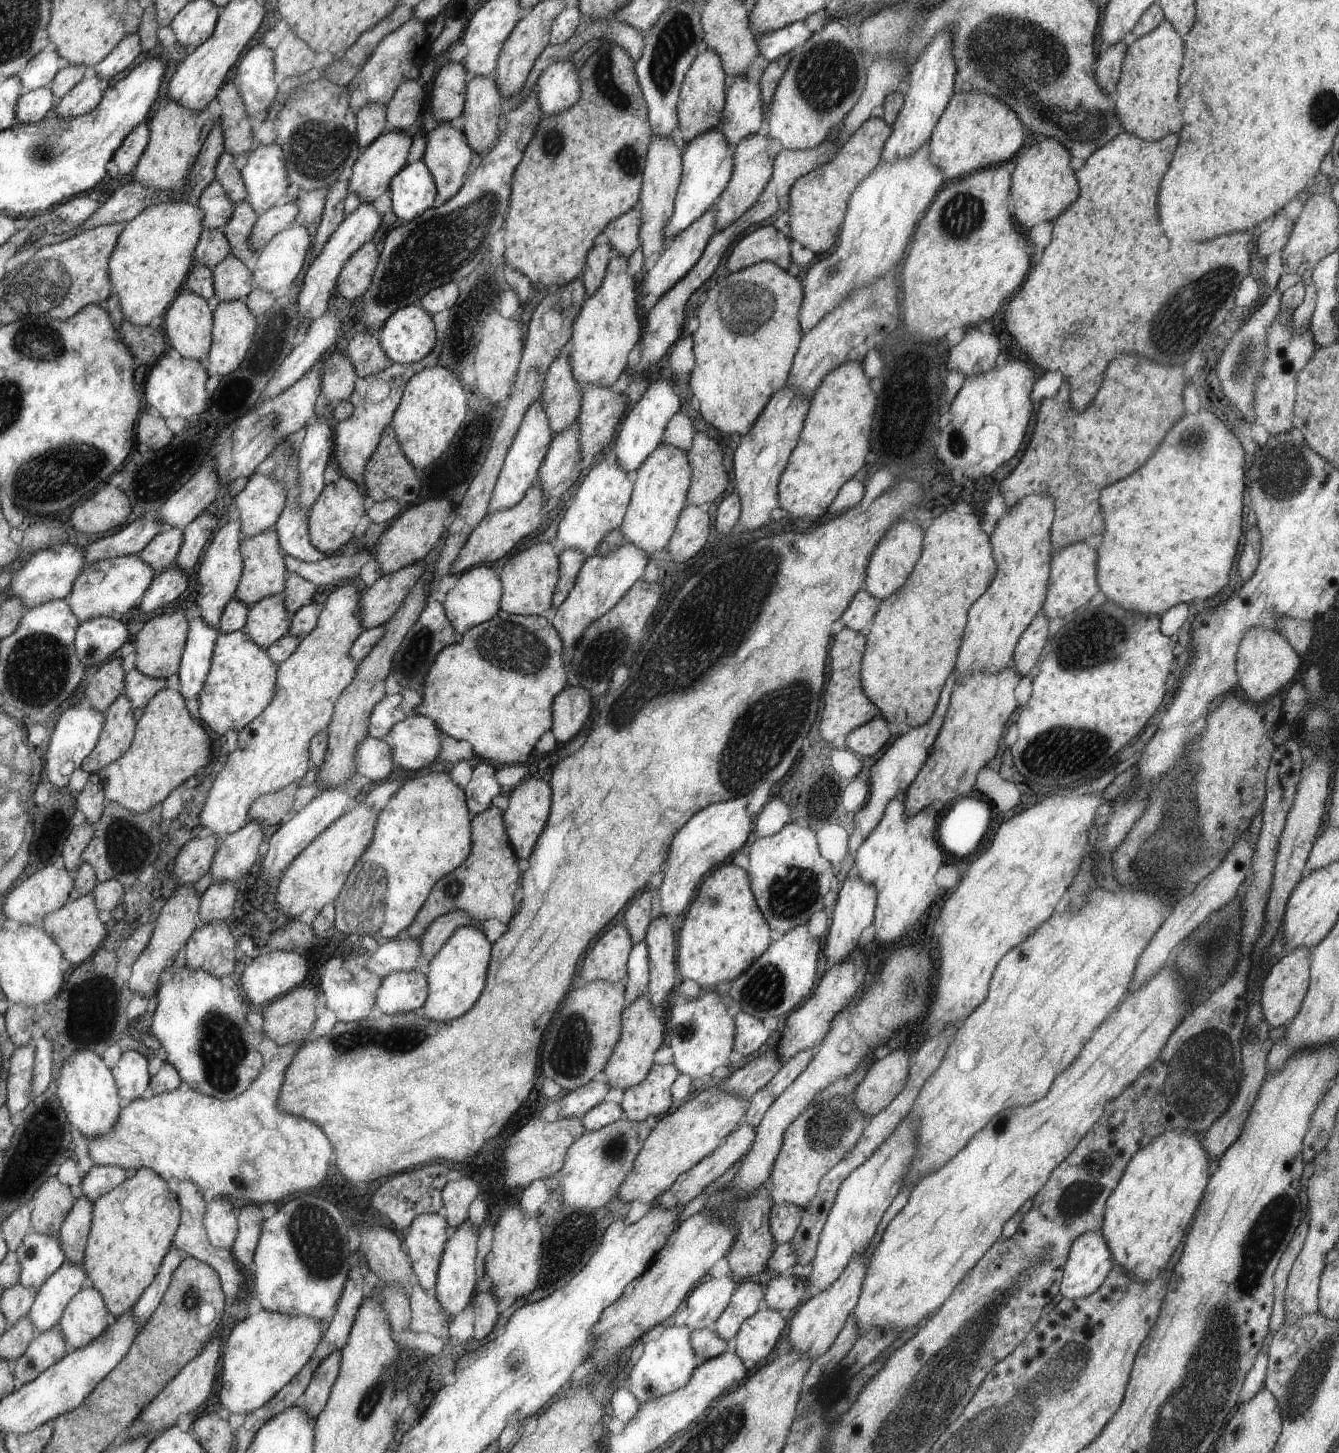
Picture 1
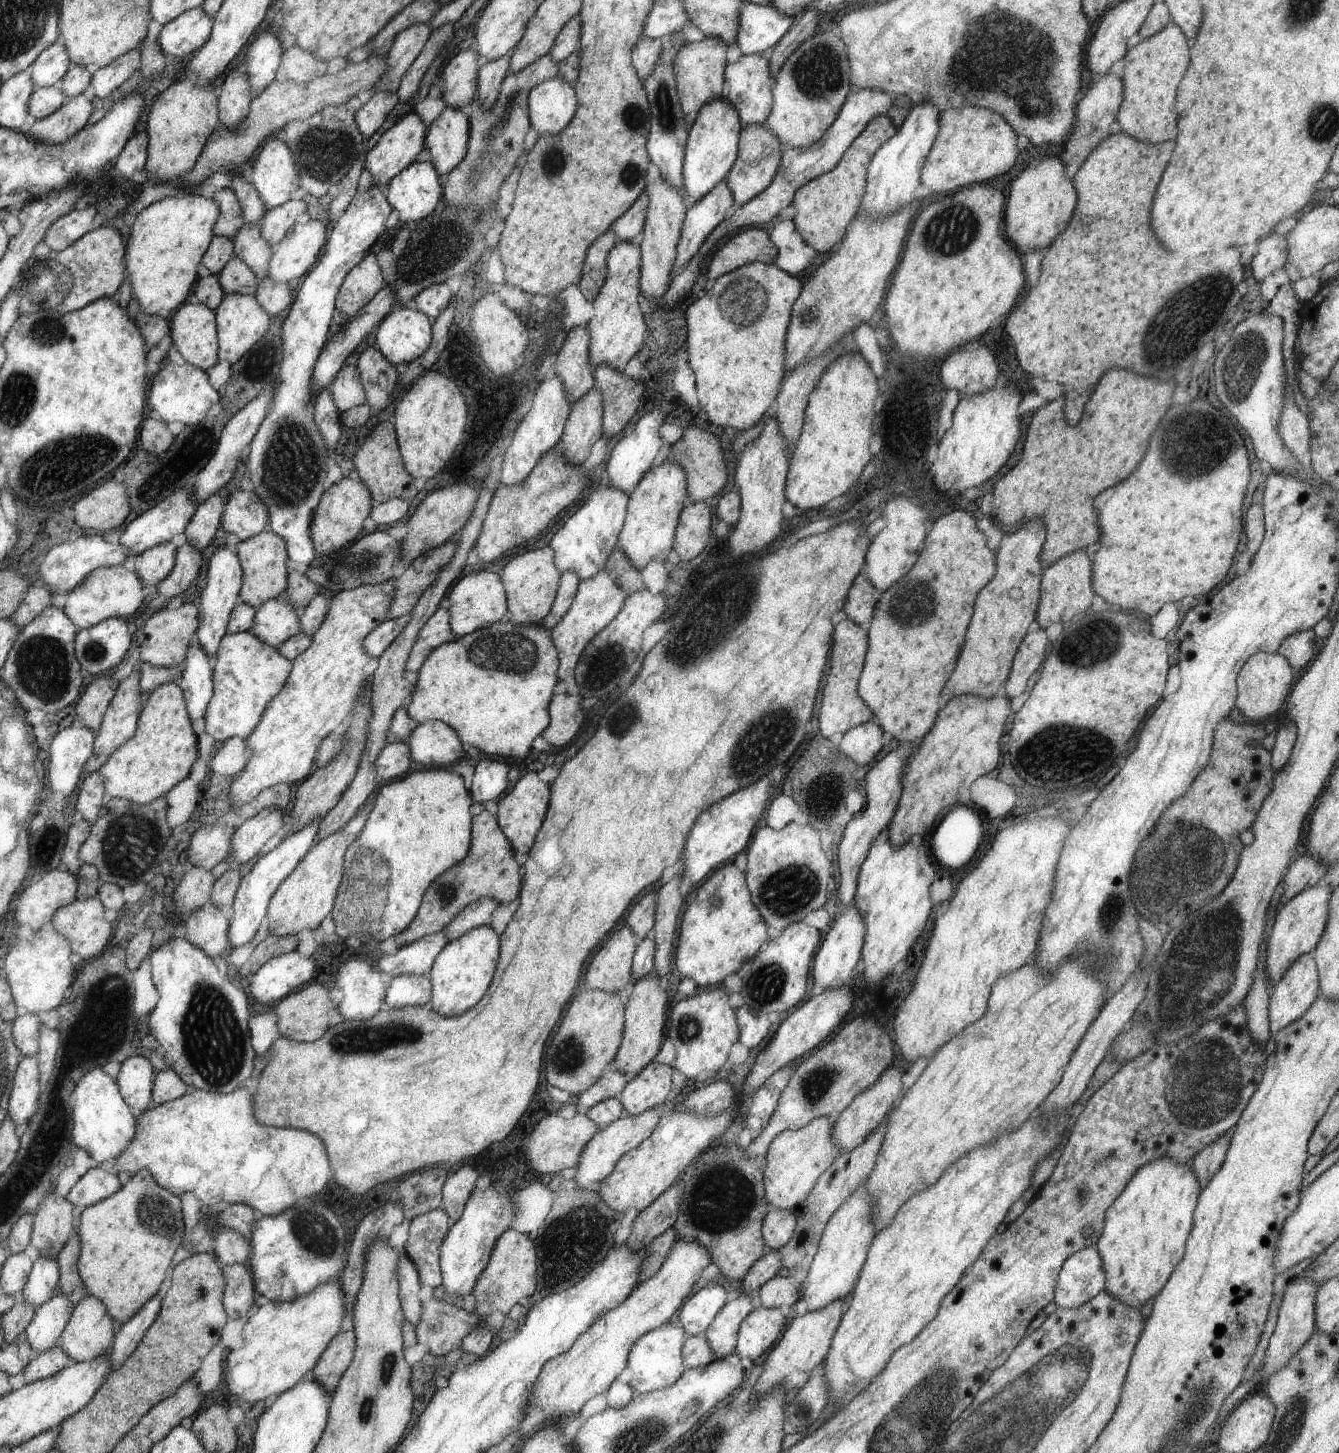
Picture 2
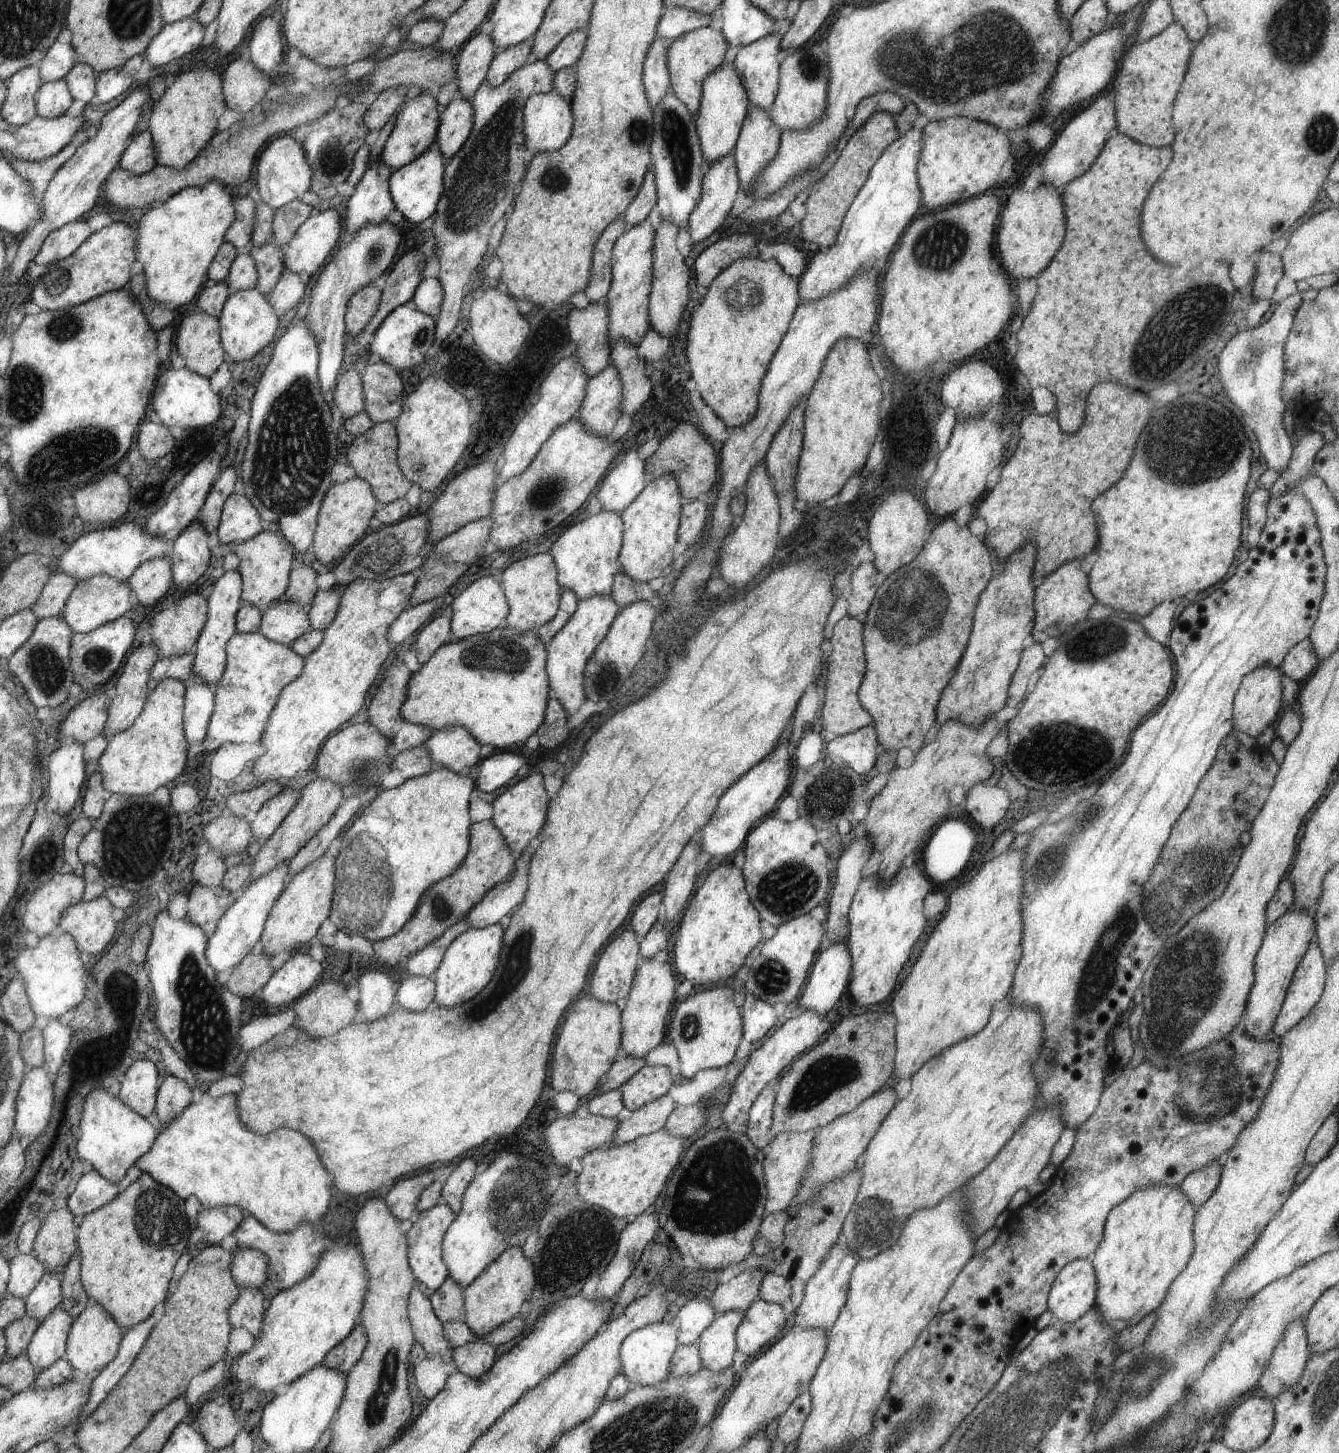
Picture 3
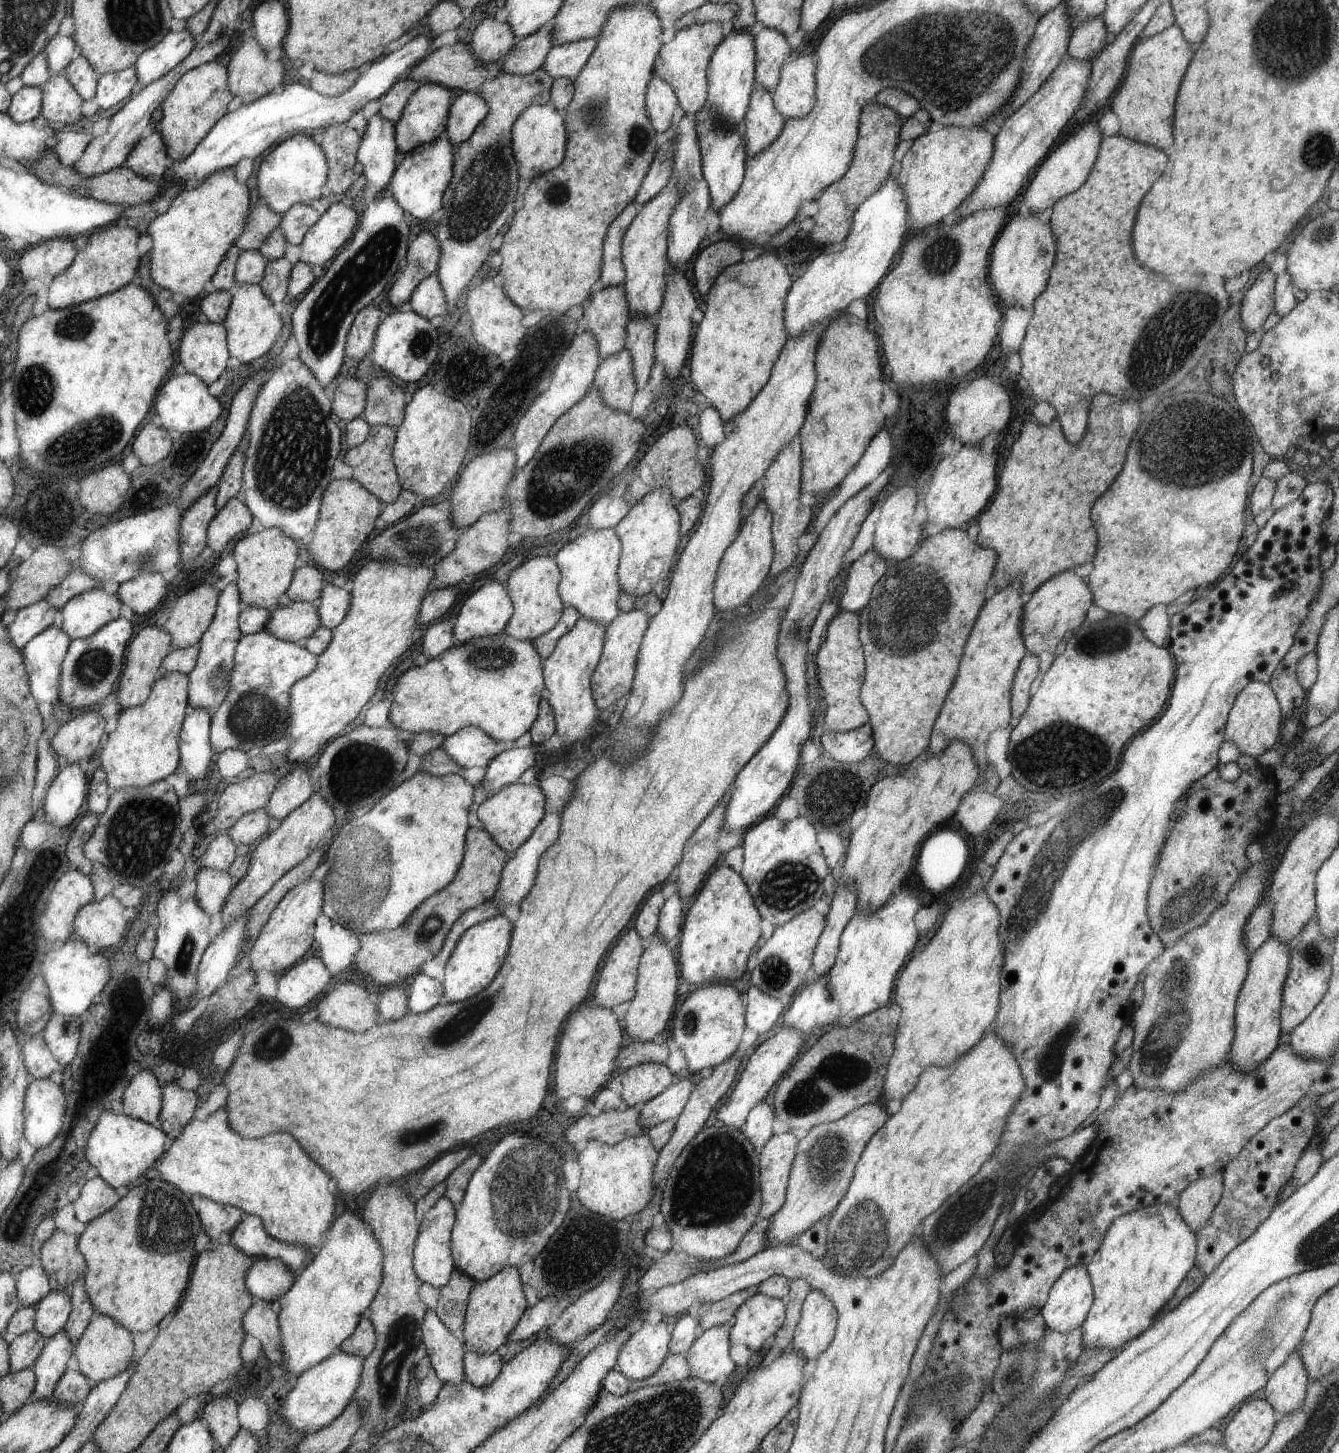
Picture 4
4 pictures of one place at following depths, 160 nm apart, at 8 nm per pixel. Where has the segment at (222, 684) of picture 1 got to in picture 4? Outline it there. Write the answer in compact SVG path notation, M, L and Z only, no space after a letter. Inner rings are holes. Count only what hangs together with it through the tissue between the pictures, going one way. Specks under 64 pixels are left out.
M264 630L262 633L242 635L236 645L234 660L229 694L212 713L209 737L216 754L236 749L257 755L270 742L284 738L293 684L314 672L318 657L302 643L279 639Z

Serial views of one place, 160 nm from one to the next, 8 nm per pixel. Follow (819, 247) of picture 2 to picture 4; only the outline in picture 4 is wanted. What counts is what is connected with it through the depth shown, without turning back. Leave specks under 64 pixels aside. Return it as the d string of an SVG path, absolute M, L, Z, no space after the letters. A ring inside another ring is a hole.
M876 101L866 103L859 118L859 135L853 163L839 181L818 194L816 200L819 208L812 217L815 227L810 232L810 238L824 245L844 242L858 207L890 177L894 152L900 140L914 140L929 132L928 127L932 121L931 116L922 108L910 118L904 119L895 110Z

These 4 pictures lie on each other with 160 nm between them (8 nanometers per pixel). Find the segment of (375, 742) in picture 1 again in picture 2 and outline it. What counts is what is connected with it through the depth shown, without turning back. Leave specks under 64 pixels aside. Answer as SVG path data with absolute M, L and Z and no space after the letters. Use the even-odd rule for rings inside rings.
M390 743L380 751L377 773L390 778L402 778L412 771L414 760L408 743Z

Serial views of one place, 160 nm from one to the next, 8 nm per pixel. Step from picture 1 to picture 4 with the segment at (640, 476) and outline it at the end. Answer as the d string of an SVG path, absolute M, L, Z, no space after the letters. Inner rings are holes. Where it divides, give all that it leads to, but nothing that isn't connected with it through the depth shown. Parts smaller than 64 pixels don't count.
M657 488L636 502L629 514L617 524L615 533L622 543L617 575L622 591L641 597L652 593L658 582L670 578L670 570L679 559L672 554L680 540L680 519L673 493L667 488Z

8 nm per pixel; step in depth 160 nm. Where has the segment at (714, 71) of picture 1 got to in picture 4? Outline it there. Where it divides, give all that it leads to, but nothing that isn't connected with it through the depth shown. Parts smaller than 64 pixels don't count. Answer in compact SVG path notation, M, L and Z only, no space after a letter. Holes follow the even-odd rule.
M705 22L681 28L674 38L661 48L654 74L664 79L677 96L678 104L686 113L697 113L706 108L709 100L708 68L713 52L724 40L722 23Z

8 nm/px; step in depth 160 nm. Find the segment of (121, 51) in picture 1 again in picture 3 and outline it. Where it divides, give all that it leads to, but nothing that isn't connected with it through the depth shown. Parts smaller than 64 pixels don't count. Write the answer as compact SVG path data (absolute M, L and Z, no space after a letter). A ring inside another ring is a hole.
M140 55L130 59L124 67L107 70L98 74L95 82L96 94L94 100L96 104L106 104L120 94L124 94L132 84L134 84L134 74L138 72L142 64Z

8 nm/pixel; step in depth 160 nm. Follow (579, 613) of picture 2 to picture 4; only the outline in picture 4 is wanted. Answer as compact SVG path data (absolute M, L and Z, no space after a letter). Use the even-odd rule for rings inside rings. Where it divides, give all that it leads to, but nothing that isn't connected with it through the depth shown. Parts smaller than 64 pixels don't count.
M580 617L574 628L557 642L554 652L544 660L547 701L555 716L555 732L563 746L590 738L592 726L598 720L598 708L590 690L590 676L597 670L604 650L606 626Z

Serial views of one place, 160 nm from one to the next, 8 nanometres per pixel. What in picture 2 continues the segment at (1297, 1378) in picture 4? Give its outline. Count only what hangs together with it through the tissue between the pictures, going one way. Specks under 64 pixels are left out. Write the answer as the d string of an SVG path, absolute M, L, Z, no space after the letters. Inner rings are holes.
M1295 1276L1287 1282L1281 1306L1278 1309L1277 1325L1274 1328L1259 1372L1260 1380L1267 1381L1276 1371L1285 1367L1306 1341L1315 1333L1315 1296L1318 1285L1309 1277Z

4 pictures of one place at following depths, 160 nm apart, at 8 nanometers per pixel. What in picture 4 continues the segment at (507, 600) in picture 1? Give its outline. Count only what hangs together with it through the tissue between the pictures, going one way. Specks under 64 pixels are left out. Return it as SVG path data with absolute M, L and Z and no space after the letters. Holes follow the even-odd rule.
M537 556L514 569L504 583L516 607L505 633L518 640L536 640L556 627L566 607L560 595L560 582L561 569L555 557Z

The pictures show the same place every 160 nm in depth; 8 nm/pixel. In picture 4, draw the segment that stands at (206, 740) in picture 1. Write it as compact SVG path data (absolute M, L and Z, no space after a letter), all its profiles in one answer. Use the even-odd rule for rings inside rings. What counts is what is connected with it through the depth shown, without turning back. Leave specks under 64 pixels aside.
M166 672L153 684L153 690L144 703L126 709L119 717L116 730L109 734L106 746L101 749L101 767L90 778L87 812L101 815L108 806L108 787L125 789L126 787L145 787L174 774L180 766L180 734L184 720L189 713L189 676L181 672Z

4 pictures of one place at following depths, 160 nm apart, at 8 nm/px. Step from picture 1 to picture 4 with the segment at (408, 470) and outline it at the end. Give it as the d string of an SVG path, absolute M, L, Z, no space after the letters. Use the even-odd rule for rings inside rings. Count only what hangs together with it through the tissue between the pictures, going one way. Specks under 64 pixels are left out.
M371 425L370 436L366 438L363 444L359 444L349 449L344 454L346 464L353 468L353 478L362 486L369 489L374 496L377 496L383 503L396 502L400 496L400 484L398 484L398 475L396 462L393 460L393 447L396 446L397 429L388 425Z

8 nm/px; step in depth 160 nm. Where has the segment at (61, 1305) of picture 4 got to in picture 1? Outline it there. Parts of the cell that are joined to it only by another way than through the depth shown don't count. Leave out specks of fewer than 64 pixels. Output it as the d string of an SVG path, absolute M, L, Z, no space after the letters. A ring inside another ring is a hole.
M30 1231L15 1250L21 1266L19 1283L36 1290L52 1276L66 1260L60 1237Z

